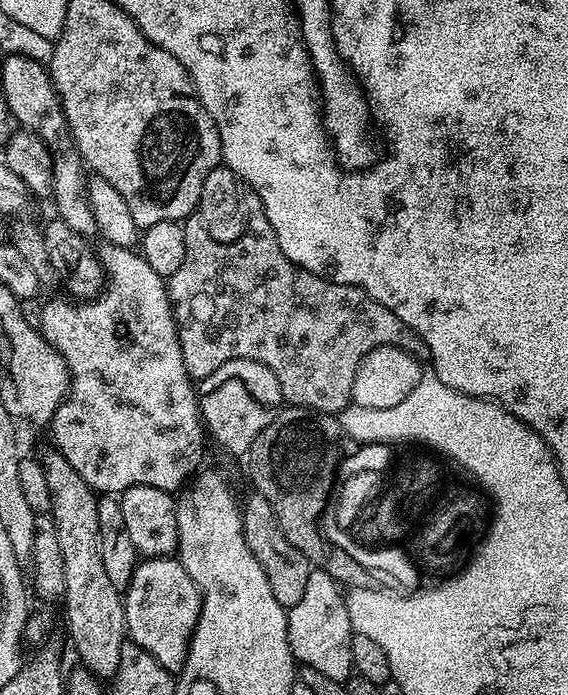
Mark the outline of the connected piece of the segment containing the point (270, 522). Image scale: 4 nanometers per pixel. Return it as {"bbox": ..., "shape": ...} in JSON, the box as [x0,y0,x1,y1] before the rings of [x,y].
{"bbox":[240,491,313,610],"shape":[[[253,491],[251,495],[245,500],[243,497],[240,514],[244,523],[246,546],[250,546],[250,554],[258,558],[258,566],[262,566],[266,574],[266,582],[270,582],[270,590],[274,593],[274,598],[278,598],[278,602],[285,610],[293,608],[298,606],[298,601],[306,590],[306,582],[310,578],[313,565],[304,557],[302,550],[290,546],[286,534],[282,534],[278,526],[278,518],[270,507],[270,502],[266,502],[266,498],[262,498],[260,492]]]}

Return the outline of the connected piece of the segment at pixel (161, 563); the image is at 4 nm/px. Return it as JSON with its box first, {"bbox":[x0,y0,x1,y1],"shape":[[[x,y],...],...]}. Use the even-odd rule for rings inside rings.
{"bbox":[123,556,200,674],"shape":[[[153,556],[139,561],[123,593],[124,627],[131,643],[149,652],[168,672],[178,674],[200,617],[200,592],[179,559]]]}

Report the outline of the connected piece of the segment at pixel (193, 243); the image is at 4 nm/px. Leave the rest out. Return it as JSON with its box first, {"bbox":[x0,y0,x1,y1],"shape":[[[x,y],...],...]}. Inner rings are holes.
{"bbox":[166,166,425,414],"shape":[[[227,166],[218,167],[208,175],[196,211],[183,221],[183,225],[186,230],[186,262],[182,262],[182,266],[178,266],[175,274],[167,277],[166,283],[168,299],[172,302],[172,312],[176,315],[176,326],[180,329],[180,345],[184,354],[184,365],[193,381],[199,382],[206,379],[210,374],[214,374],[220,366],[231,360],[257,360],[265,364],[276,375],[284,399],[289,405],[307,408],[317,414],[339,414],[353,403],[352,387],[356,371],[363,359],[376,347],[398,347],[413,354],[425,351],[424,339],[417,332],[410,330],[410,326],[406,326],[406,322],[402,322],[402,318],[398,318],[398,314],[394,314],[394,310],[382,306],[358,286],[339,284],[325,277],[316,276],[310,270],[290,262],[290,258],[286,258],[282,246],[278,246],[274,226],[270,226],[270,218],[266,218],[266,210],[262,206],[258,194],[248,187],[239,176],[235,176]]]}

